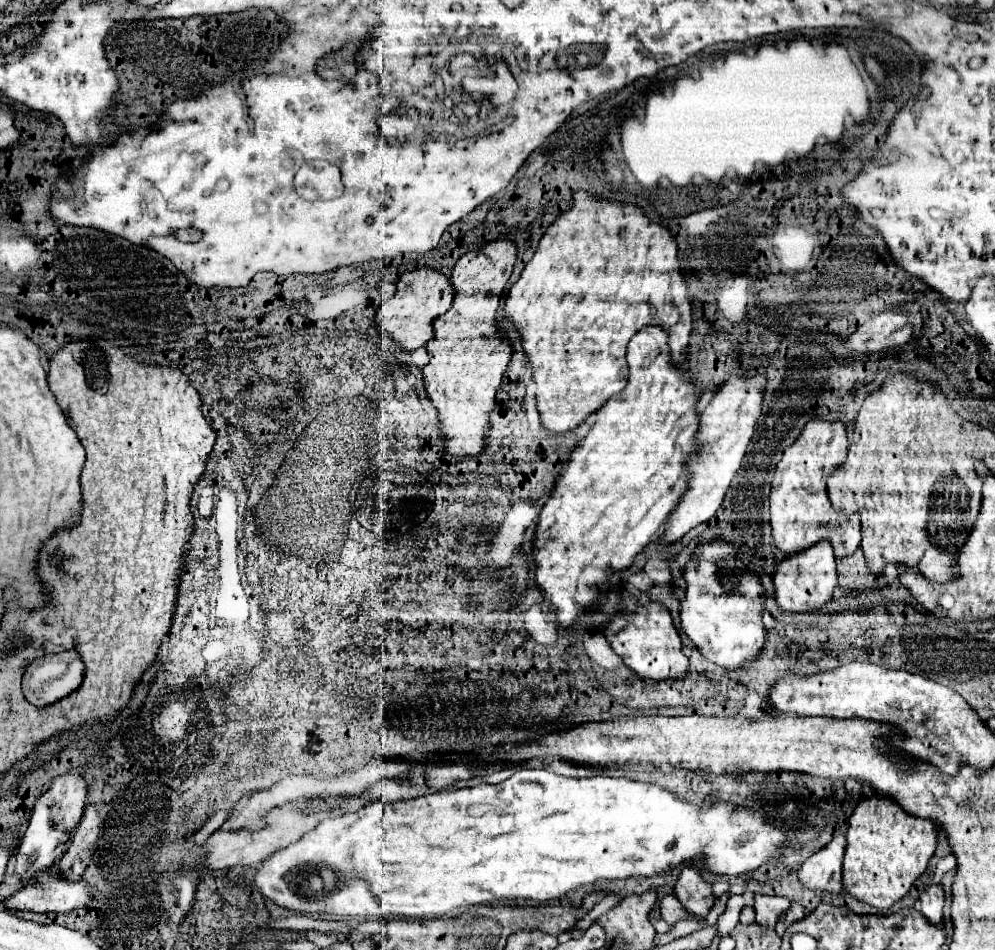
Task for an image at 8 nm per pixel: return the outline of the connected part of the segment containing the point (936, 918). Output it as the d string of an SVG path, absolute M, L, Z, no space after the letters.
M929 885L921 897L921 913L923 917L933 923L933 925L939 925L943 921L943 903L945 903L945 895L943 895L943 889L941 885Z

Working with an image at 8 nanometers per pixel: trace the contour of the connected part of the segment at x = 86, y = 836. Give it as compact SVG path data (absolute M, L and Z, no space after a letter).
M87 805L83 819L71 839L71 847L59 861L61 877L67 877L69 881L79 881L83 877L83 871L89 865L91 855L95 851L97 839L99 839L99 817L93 805Z

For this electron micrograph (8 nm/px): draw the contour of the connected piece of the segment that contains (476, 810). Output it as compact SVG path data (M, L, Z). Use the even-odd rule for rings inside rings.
M519 769L513 773L507 781L497 783L497 785L475 785L475 787L465 787L465 789L455 789L447 793L431 793L427 797L419 797L419 801L397 801L397 803L383 803L383 801L373 801L367 805L367 809L361 809L359 813L349 813L343 817L327 819L319 823L313 831L305 833L295 845L289 845L287 849L281 849L279 853L273 853L267 861L263 861L261 869L257 871L255 877L255 887L271 901L275 901L281 907L299 911L299 913L331 913L331 915L341 915L341 917L362 917L365 919L385 919L390 917L407 920L435 920L449 915L451 911L467 905L491 905L495 901L513 901L513 899L529 899L535 903L547 903L553 899L563 897L565 893L583 887L583 885L593 885L601 881L617 881L617 879L629 879L629 877L655 877L661 873L667 873L669 869L675 869L679 865L697 865L699 869L705 869L713 875L747 875L751 871L757 871L765 863L777 863L781 859L783 847L791 841L789 829L785 827L775 827L771 821L765 817L763 809L745 809L745 807L733 807L729 803L717 803L711 807L695 807L685 801L681 801L675 793L671 793L665 787L653 785L653 783L641 783L641 781L631 781L625 777L591 777L591 779L571 779L563 775L555 775L545 769ZM305 865L317 865L321 867L331 867L341 871L343 883L335 893L325 893L321 899L305 899L301 897L293 887L291 887L291 873L295 869L301 869Z

